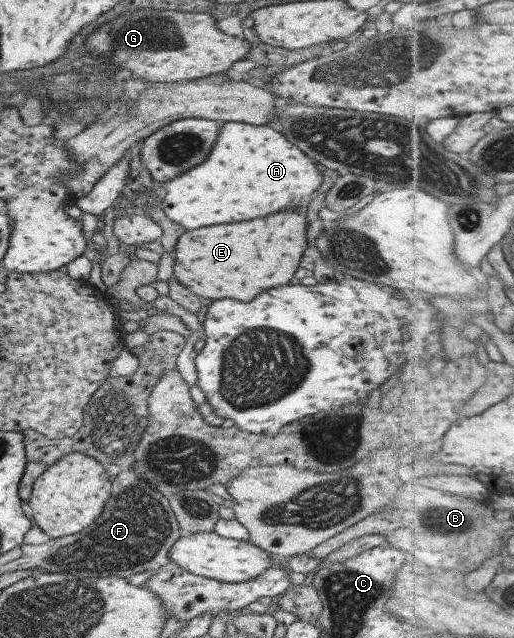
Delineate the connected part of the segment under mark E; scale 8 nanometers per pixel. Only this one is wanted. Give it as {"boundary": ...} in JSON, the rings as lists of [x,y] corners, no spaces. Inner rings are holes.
{"boundary":[[[286,209],[286,211],[266,215],[254,221],[186,230],[177,239],[175,245],[173,277],[192,293],[211,301],[230,298],[249,302],[262,291],[282,285],[292,279],[293,273],[298,269],[303,250],[307,246],[308,237],[304,237],[304,233],[306,233],[306,219],[302,217],[300,209]]]}

